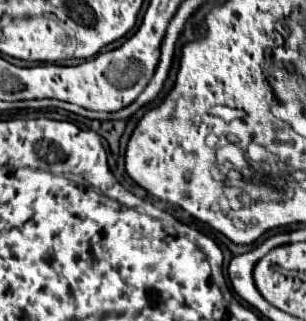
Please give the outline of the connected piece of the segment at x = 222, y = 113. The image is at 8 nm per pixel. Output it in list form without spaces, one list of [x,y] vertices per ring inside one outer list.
[[[216,105],[212,107],[212,113],[216,113],[218,117],[222,117],[224,121],[234,121],[234,119],[242,119],[246,113],[240,111],[240,109],[230,109],[230,107],[222,107],[222,105]]]

